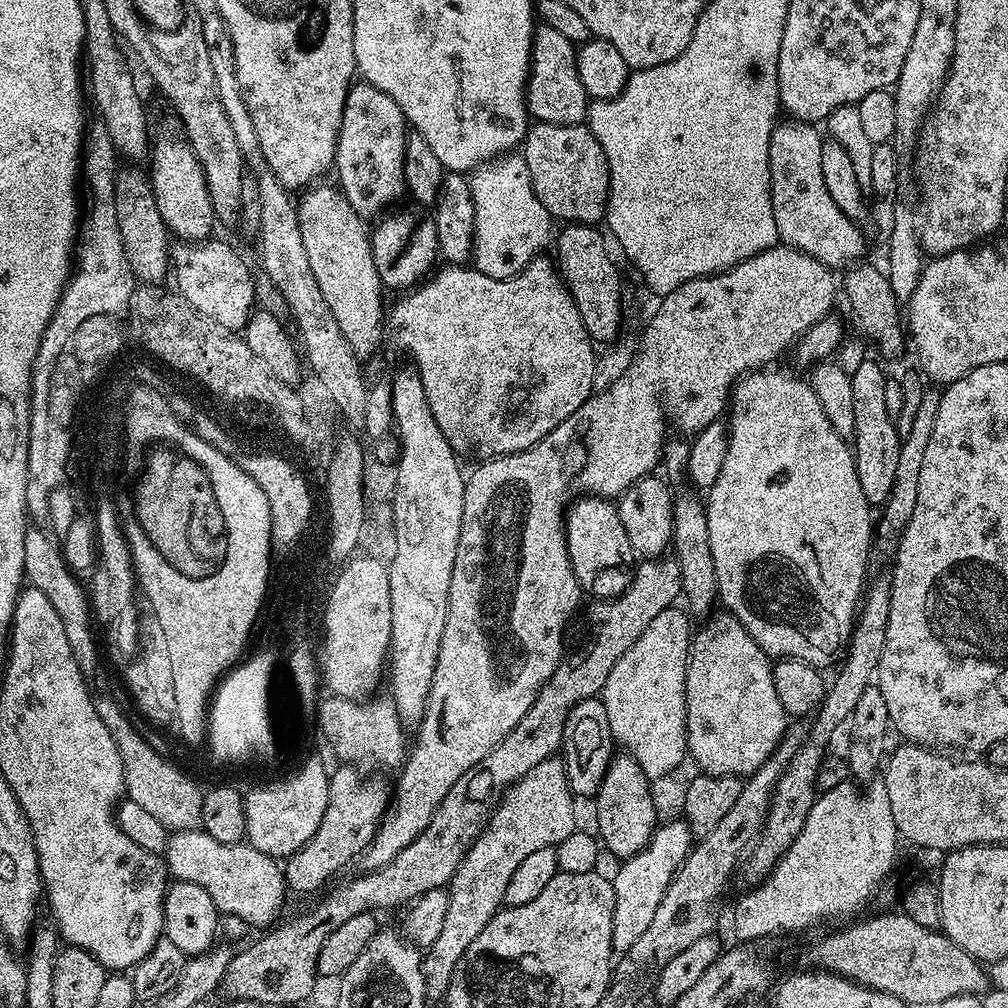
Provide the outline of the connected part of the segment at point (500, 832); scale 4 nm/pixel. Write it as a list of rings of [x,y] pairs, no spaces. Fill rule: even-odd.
[[[560,758],[544,760],[538,766],[534,766],[534,770],[530,770],[530,774],[526,774],[505,791],[498,807],[487,817],[482,831],[471,841],[470,847],[463,853],[460,865],[447,885],[448,909],[446,910],[446,922],[442,922],[442,934],[438,934],[438,938],[422,956],[424,995],[429,1001],[443,1001],[447,997],[452,975],[458,962],[464,957],[464,951],[468,949],[470,942],[474,942],[474,938],[478,938],[478,934],[482,934],[486,922],[490,922],[490,918],[494,913],[500,911],[504,904],[506,886],[510,886],[510,874],[514,874],[514,870],[518,870],[518,862],[522,862],[522,858],[526,858],[526,854],[534,854],[534,850],[555,848],[563,840],[570,838],[572,832],[577,831],[576,808],[572,803],[574,803],[572,787],[568,785],[568,775],[564,772],[564,761]]]

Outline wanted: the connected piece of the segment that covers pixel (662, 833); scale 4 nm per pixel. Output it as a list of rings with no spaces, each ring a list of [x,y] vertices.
[[[677,818],[674,822],[661,823],[643,851],[627,857],[621,863],[623,865],[612,878],[615,894],[612,947],[617,953],[627,952],[638,938],[645,935],[647,927],[654,920],[659,903],[691,848],[691,828],[685,821]]]

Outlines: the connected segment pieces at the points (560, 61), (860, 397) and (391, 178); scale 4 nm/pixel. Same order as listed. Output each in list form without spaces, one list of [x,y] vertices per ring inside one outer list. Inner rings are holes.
[[[537,27],[532,37],[532,66],[526,89],[526,103],[533,121],[546,124],[584,124],[587,121],[590,97],[578,74],[577,51],[577,45],[562,38],[558,30]]]
[[[865,358],[858,370],[851,375],[850,386],[854,397],[853,437],[858,482],[862,482],[862,494],[866,494],[869,504],[883,506],[887,503],[890,490],[894,486],[894,473],[898,466],[898,450],[902,437],[896,429],[896,422],[890,410],[886,410],[886,382],[889,377],[880,369],[881,361],[876,360]]]
[[[353,83],[348,89],[344,121],[336,143],[334,172],[340,175],[340,191],[359,216],[379,217],[379,212],[387,204],[392,204],[400,195],[405,195],[404,151],[409,135],[409,125],[394,98],[370,83]]]

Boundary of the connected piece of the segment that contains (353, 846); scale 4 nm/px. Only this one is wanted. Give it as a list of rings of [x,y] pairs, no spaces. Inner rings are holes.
[[[340,766],[337,772],[331,773],[328,782],[328,805],[326,806],[326,814],[322,814],[322,822],[318,826],[318,830],[314,834],[314,838],[310,838],[310,842],[306,842],[306,846],[302,846],[302,850],[298,850],[294,855],[287,857],[284,869],[284,883],[289,889],[292,888],[296,892],[316,892],[331,876],[336,876],[348,863],[355,861],[363,856],[364,851],[371,846],[374,834],[380,829],[380,822],[384,819],[384,813],[388,810],[390,803],[390,792],[383,788],[378,781],[363,780],[359,776],[357,769],[352,766]]]

